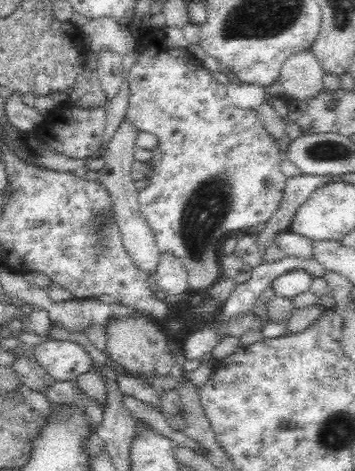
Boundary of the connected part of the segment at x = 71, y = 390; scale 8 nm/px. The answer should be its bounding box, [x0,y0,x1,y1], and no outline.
[41,380,104,427]

